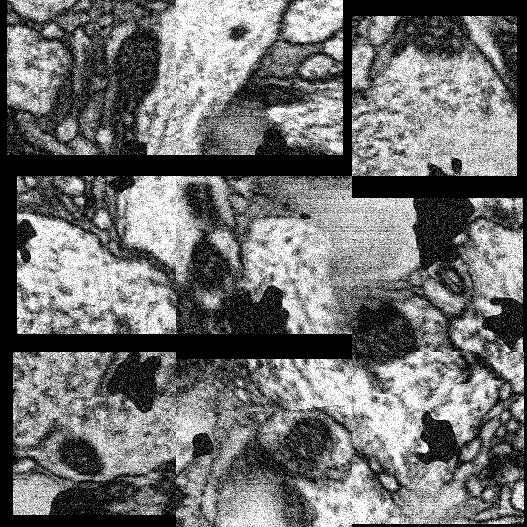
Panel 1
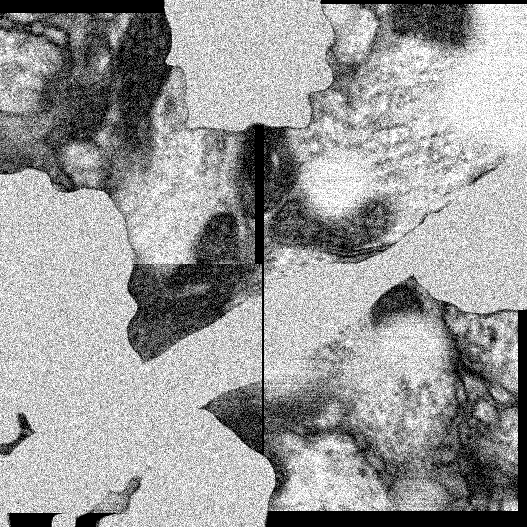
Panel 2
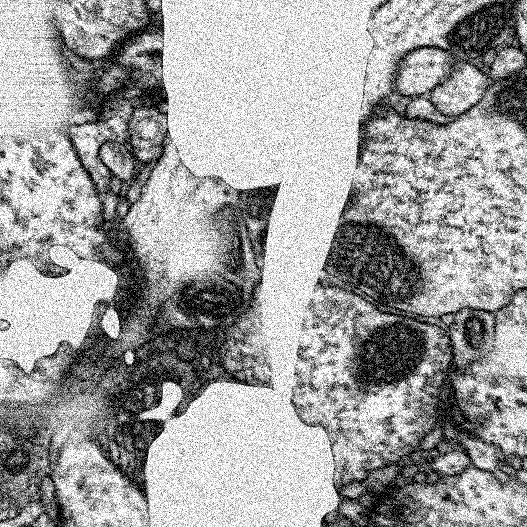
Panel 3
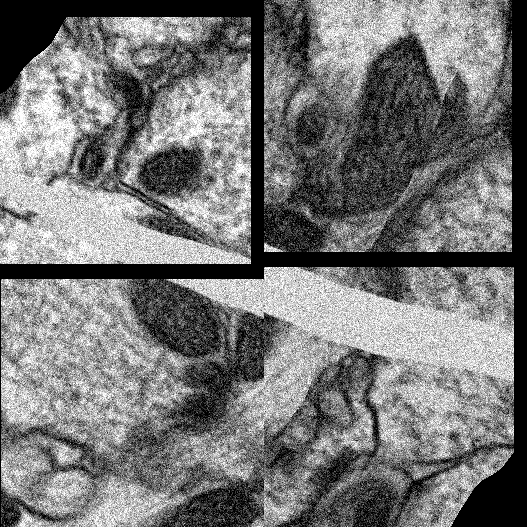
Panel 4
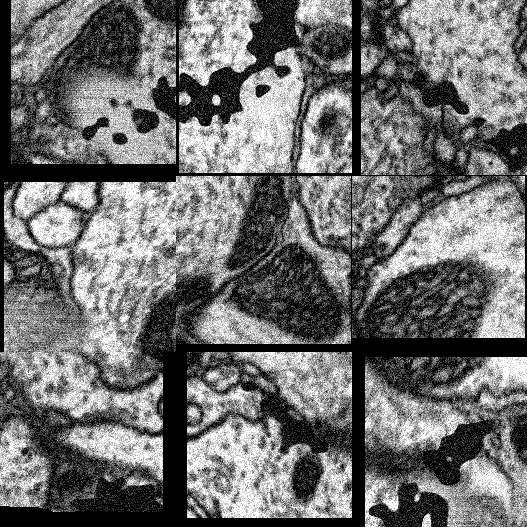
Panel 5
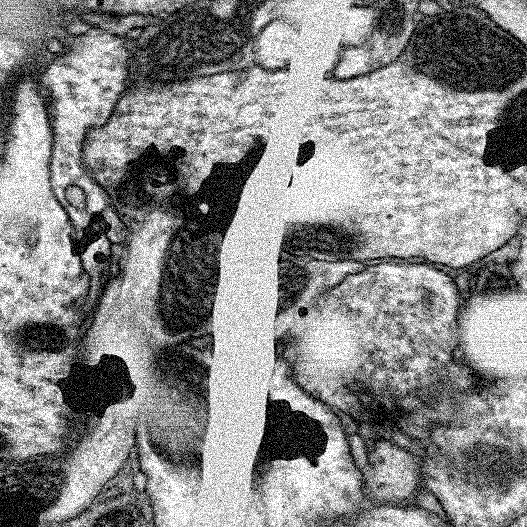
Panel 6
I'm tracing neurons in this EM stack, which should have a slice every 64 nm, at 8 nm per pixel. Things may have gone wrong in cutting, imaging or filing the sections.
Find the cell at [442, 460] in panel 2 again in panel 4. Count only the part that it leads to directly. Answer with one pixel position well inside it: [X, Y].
[246, 39]

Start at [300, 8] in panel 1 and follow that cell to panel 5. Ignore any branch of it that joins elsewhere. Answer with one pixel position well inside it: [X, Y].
[56, 226]

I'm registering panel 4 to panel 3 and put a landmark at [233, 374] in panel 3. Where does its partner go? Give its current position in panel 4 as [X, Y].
[300, 155]

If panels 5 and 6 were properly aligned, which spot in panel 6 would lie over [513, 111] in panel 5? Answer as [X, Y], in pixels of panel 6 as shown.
[470, 505]

